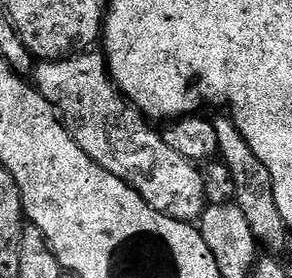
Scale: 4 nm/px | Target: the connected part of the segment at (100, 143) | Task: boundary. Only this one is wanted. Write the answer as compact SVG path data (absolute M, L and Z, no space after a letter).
M76 53L59 61L41 62L34 71L34 86L38 94L52 104L63 126L67 127L68 133L74 137L77 148L83 151L95 166L106 169L108 174L119 182L129 183L132 190L138 192L141 199L147 201L157 215L165 215L178 223L195 224L204 214L204 208L209 206L201 168L182 157L182 153L170 149L159 130L151 131L148 128L150 123L144 112L139 111L113 83L111 75L108 74L107 58L103 54L88 54L92 53Z

